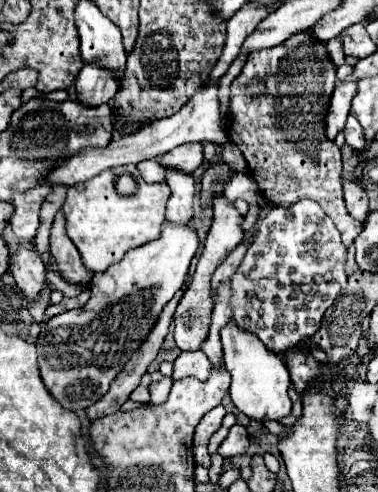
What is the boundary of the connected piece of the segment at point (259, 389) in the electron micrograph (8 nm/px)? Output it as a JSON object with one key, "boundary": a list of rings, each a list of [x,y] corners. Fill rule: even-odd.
{"boundary":[[[232,321],[222,329],[222,351],[224,351],[224,363],[226,369],[232,375],[230,383],[230,397],[234,407],[244,413],[252,421],[266,421],[266,419],[284,419],[290,415],[292,401],[288,397],[290,387],[290,373],[286,367],[284,357],[268,351],[256,335],[248,331],[240,331]]]}

